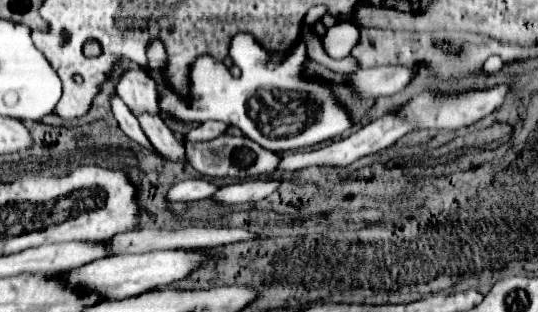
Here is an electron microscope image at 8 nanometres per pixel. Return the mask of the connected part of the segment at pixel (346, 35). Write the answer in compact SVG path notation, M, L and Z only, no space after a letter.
M339 21L327 29L327 35L323 35L325 51L333 59L347 57L349 51L357 45L357 41L359 41L359 30L355 24L350 22Z

